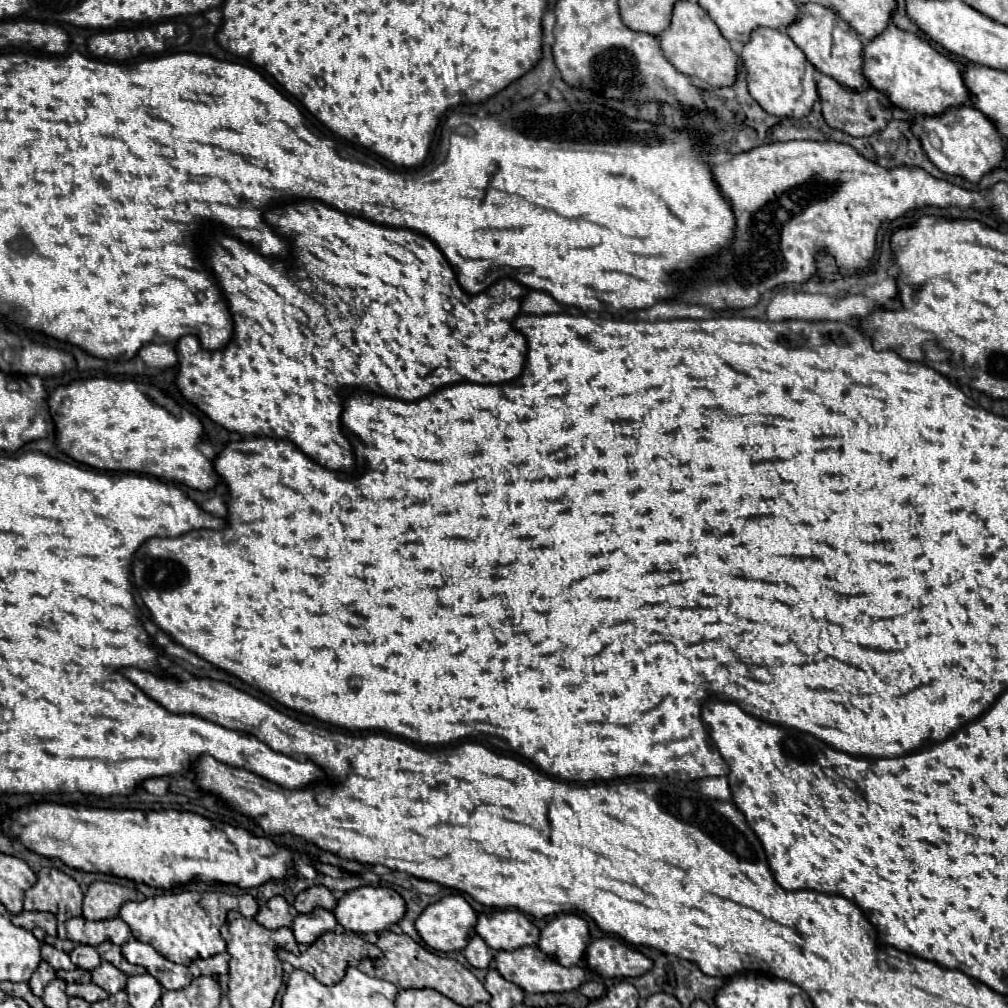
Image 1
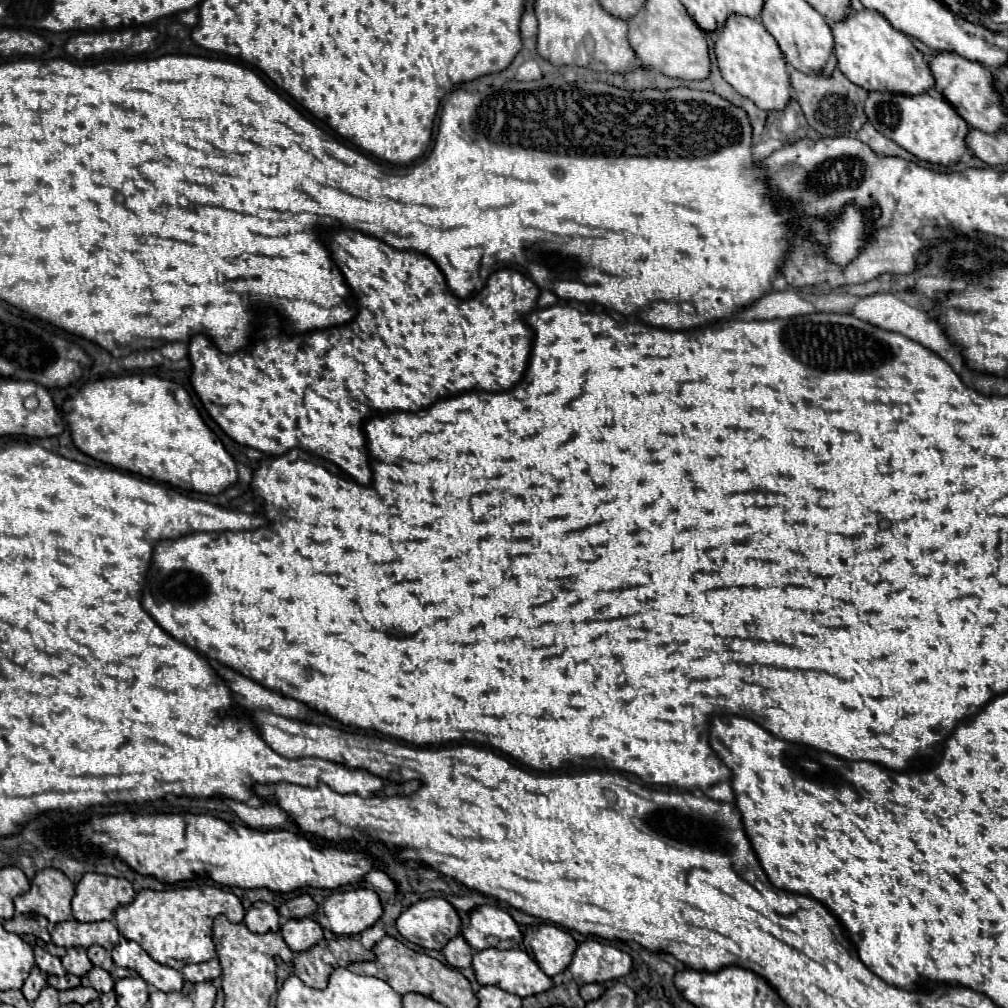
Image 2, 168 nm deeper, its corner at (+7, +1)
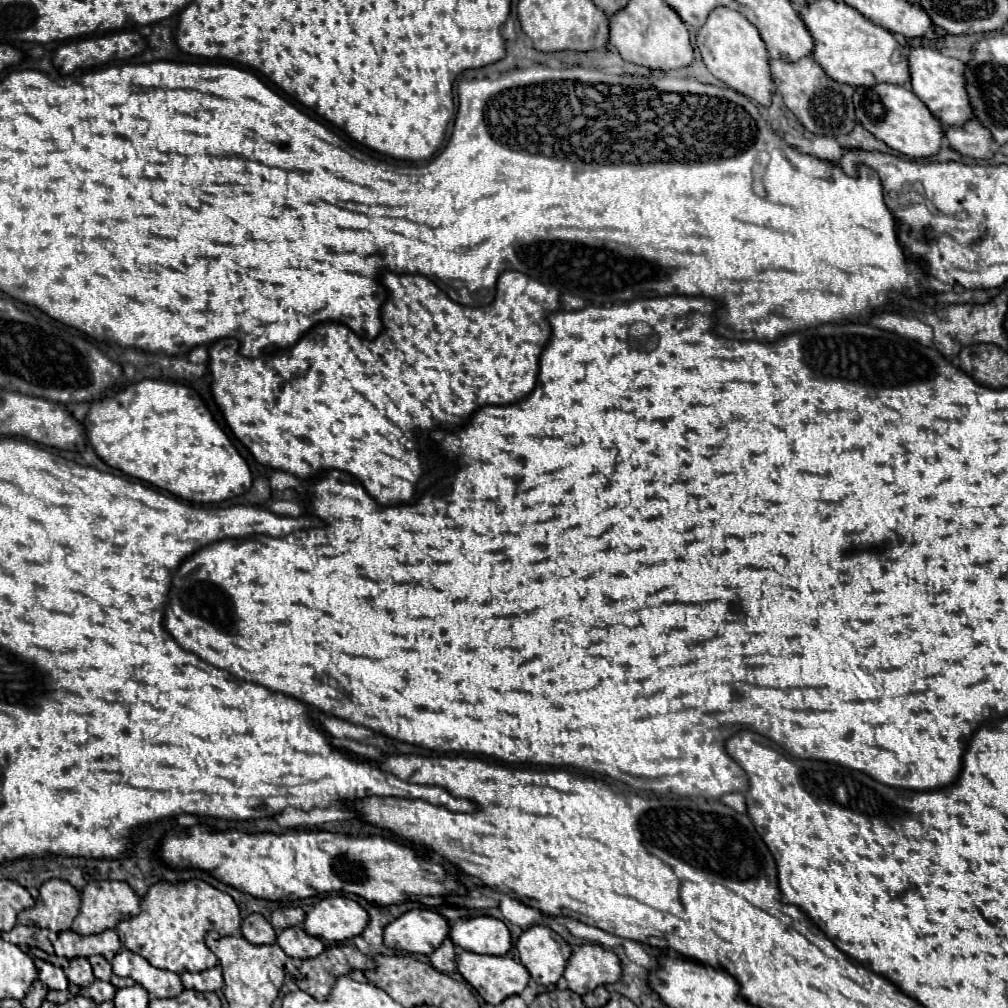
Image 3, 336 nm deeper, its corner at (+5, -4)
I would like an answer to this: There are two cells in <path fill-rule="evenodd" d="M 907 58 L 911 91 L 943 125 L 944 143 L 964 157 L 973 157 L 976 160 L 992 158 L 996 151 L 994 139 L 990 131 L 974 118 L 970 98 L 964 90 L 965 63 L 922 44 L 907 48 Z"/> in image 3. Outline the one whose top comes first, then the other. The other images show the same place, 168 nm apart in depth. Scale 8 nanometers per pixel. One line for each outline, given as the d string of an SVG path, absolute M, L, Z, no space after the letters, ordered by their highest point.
M922 44L907 48L907 58L911 91L928 107L943 128L960 127L967 123L968 119L974 118L970 98L964 90L965 63Z
M975 118L968 119L968 122L960 127L944 128L944 137L944 143L964 157L988 160L996 151L990 131Z

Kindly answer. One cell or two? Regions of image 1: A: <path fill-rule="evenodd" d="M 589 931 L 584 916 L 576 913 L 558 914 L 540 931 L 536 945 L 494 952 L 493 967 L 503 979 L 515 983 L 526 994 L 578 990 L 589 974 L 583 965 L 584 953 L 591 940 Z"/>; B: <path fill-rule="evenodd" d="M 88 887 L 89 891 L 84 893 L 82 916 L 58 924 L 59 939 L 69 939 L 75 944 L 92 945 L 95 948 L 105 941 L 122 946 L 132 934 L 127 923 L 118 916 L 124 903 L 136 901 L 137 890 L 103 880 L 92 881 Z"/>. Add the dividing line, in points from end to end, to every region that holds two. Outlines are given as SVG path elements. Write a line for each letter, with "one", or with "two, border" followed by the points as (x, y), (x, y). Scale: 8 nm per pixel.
A: two, border (535, 946), (563, 966), (582, 965)
B: two, border (81, 916), (89, 920), (117, 917)

